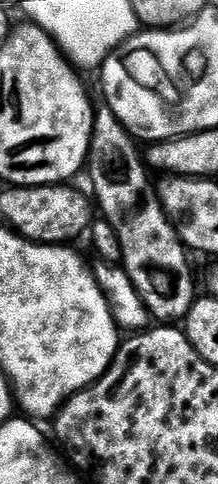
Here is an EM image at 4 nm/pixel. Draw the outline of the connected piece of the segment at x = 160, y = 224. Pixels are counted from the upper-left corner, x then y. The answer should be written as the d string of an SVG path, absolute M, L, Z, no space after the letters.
M107 106L101 107L92 121L86 176L88 172L92 179L91 195L98 205L99 215L108 221L114 234L118 234L123 270L130 274L130 282L134 282L142 302L148 307L149 317L156 322L180 322L198 299L192 268L188 265L190 252L164 211L145 157L136 147L137 141L121 126L116 115Z

